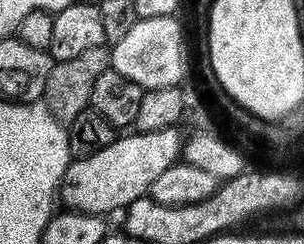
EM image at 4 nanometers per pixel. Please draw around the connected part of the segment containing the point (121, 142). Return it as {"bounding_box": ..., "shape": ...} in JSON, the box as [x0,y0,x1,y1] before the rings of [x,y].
{"bounding_box":[61,126,184,217],"shape":[[[175,126],[158,132],[126,133],[87,159],[75,158],[62,180],[61,202],[66,202],[71,212],[106,217],[109,211],[121,212],[137,198],[149,196],[157,178],[183,154],[184,136],[179,131]]]}

